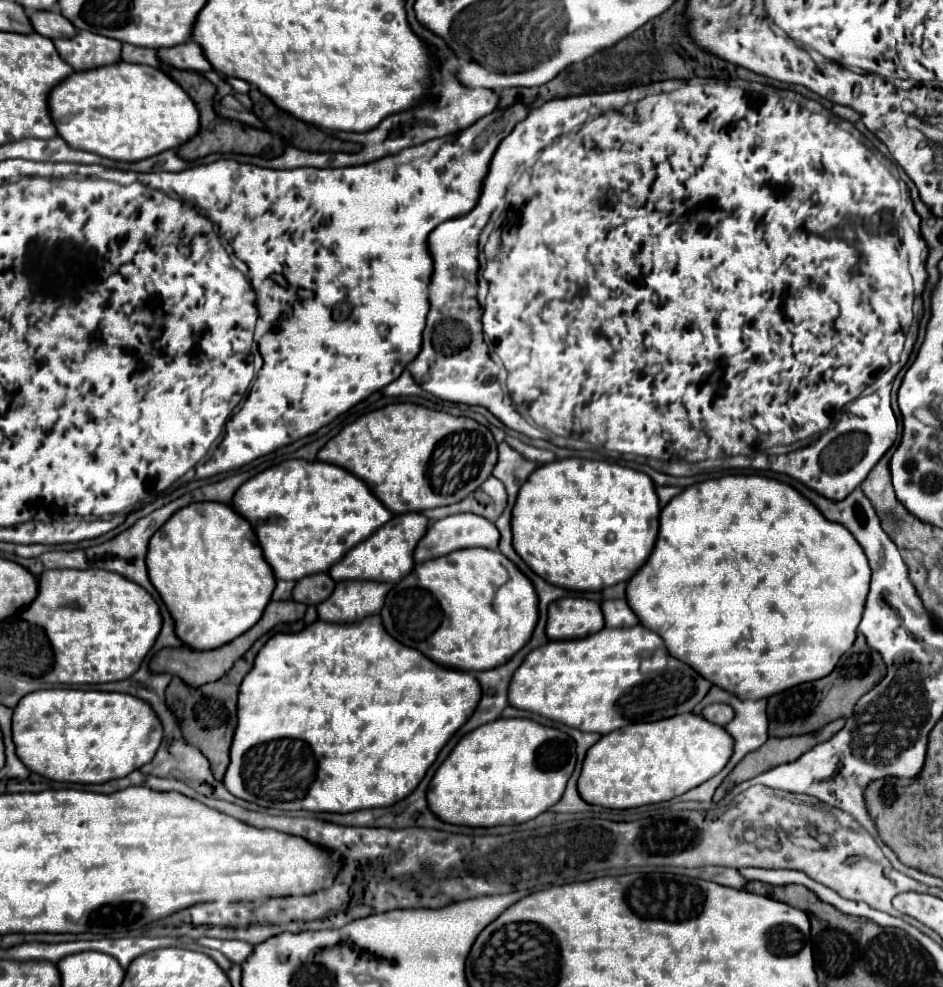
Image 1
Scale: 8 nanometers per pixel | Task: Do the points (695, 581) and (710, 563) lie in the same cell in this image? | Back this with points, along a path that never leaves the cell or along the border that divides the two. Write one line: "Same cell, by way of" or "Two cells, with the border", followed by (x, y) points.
Same cell, by way of (704, 572)

